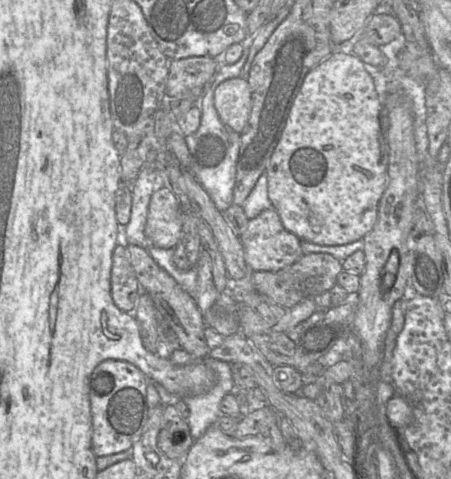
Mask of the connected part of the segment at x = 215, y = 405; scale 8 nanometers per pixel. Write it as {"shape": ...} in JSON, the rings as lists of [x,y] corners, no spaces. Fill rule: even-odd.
{"shape":[[[215,375],[215,384],[208,392],[182,398],[189,409],[187,422],[193,440],[200,438],[210,427],[215,425],[221,414],[220,402],[226,394],[228,393],[219,384]]]}

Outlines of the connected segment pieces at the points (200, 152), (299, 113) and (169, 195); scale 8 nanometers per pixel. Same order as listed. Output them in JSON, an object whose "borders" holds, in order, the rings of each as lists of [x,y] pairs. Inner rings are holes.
{"borders":[[[[249,41],[243,44],[244,50],[241,58],[234,64],[220,64],[212,80],[208,83],[208,85],[203,87],[205,88],[205,93],[198,104],[201,107],[200,126],[195,133],[185,137],[188,150],[193,157],[193,163],[190,167],[190,171],[207,191],[216,208],[222,213],[233,204],[233,190],[236,182],[236,165],[241,144],[241,134],[235,132],[221,121],[214,105],[214,93],[217,86],[225,80],[241,76],[242,69],[249,55]]],[[[333,52],[305,76],[265,172],[268,177],[268,196],[273,207],[278,212],[284,228],[299,237],[301,241],[325,246],[345,245],[363,239],[375,226],[378,219],[379,201],[388,181],[389,152],[381,122],[382,111],[383,106],[379,101],[373,79],[358,56]]],[[[161,187],[152,193],[145,234],[152,245],[160,248],[174,248],[181,230],[182,206],[179,198],[168,187]]]]}

